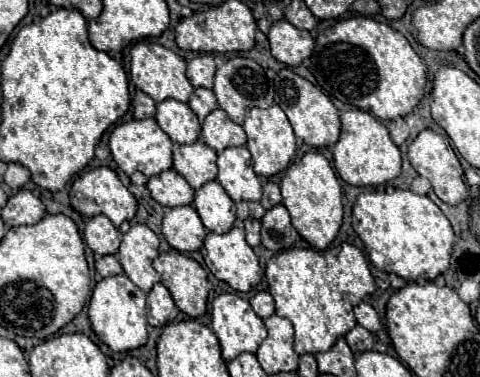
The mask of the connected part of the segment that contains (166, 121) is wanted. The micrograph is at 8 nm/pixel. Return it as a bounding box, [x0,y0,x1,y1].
[155,99,201,143]

